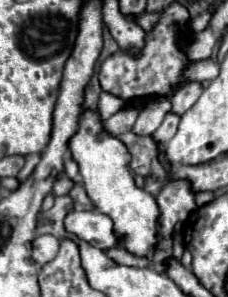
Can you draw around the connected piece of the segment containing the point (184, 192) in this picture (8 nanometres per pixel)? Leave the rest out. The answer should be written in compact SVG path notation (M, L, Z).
M166 181L158 193L160 207L160 243L152 253L152 263L158 273L164 273L164 259L172 255L172 231L178 221L184 221L194 209L194 193L186 181Z

